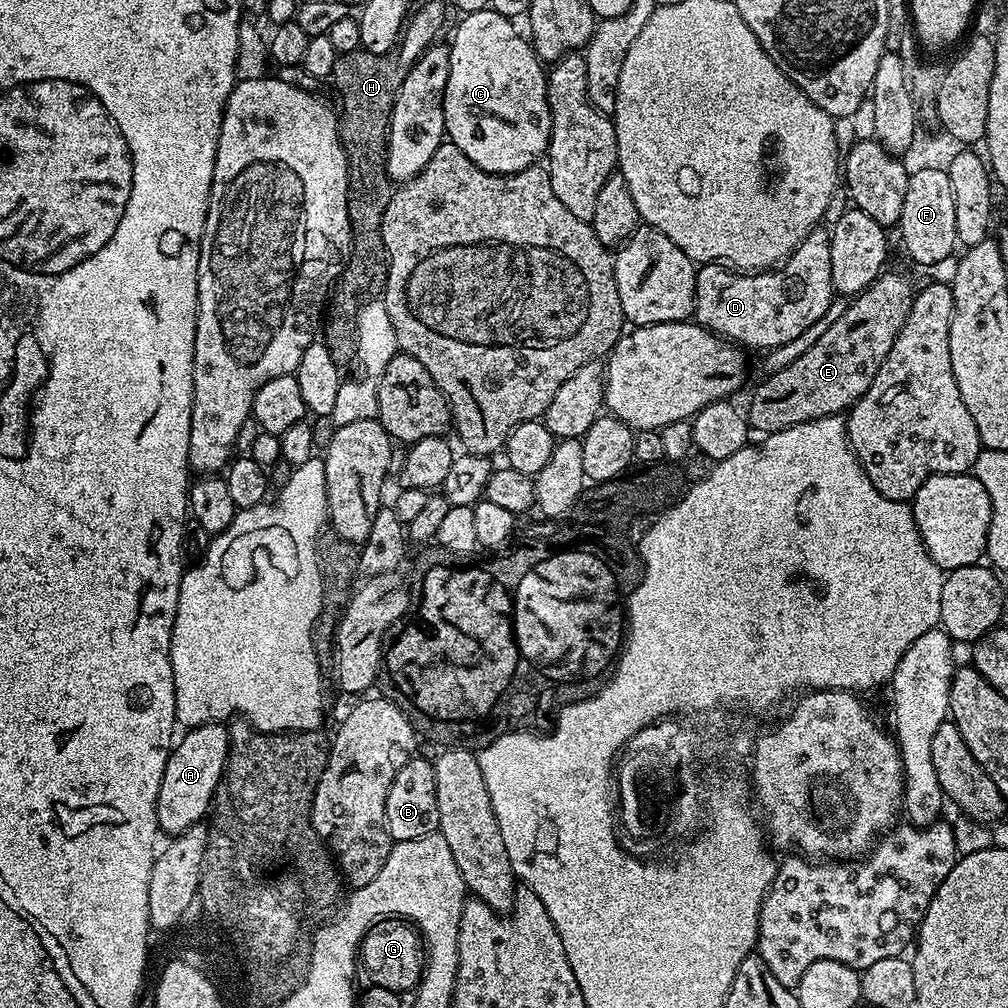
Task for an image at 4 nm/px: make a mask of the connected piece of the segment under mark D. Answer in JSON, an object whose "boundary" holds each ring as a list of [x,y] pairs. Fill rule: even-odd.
{"boundary":[[[813,230],[787,260],[771,270],[733,270],[720,262],[703,265],[696,273],[695,323],[708,328],[715,336],[723,336],[725,340],[748,350],[769,350],[793,341],[798,334],[818,322],[834,301],[830,274],[830,236],[827,231],[820,231]]]}

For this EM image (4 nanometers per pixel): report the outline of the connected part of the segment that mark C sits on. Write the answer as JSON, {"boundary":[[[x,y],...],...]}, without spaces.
{"boundary":[[[483,8],[459,18],[460,25],[450,39],[450,78],[446,78],[444,91],[444,131],[447,139],[482,170],[521,172],[547,153],[550,142],[552,115],[545,65],[532,49],[531,39],[523,31],[520,33],[513,21],[492,8]]]}

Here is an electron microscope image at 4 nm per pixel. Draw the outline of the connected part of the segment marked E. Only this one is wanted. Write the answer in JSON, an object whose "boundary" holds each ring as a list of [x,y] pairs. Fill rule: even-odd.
{"boundary":[[[886,270],[875,282],[859,293],[847,308],[798,360],[765,377],[746,408],[749,427],[760,434],[781,432],[791,425],[804,424],[820,417],[841,415],[851,409],[869,389],[894,338],[909,316],[915,296],[909,280],[902,274]]]}

